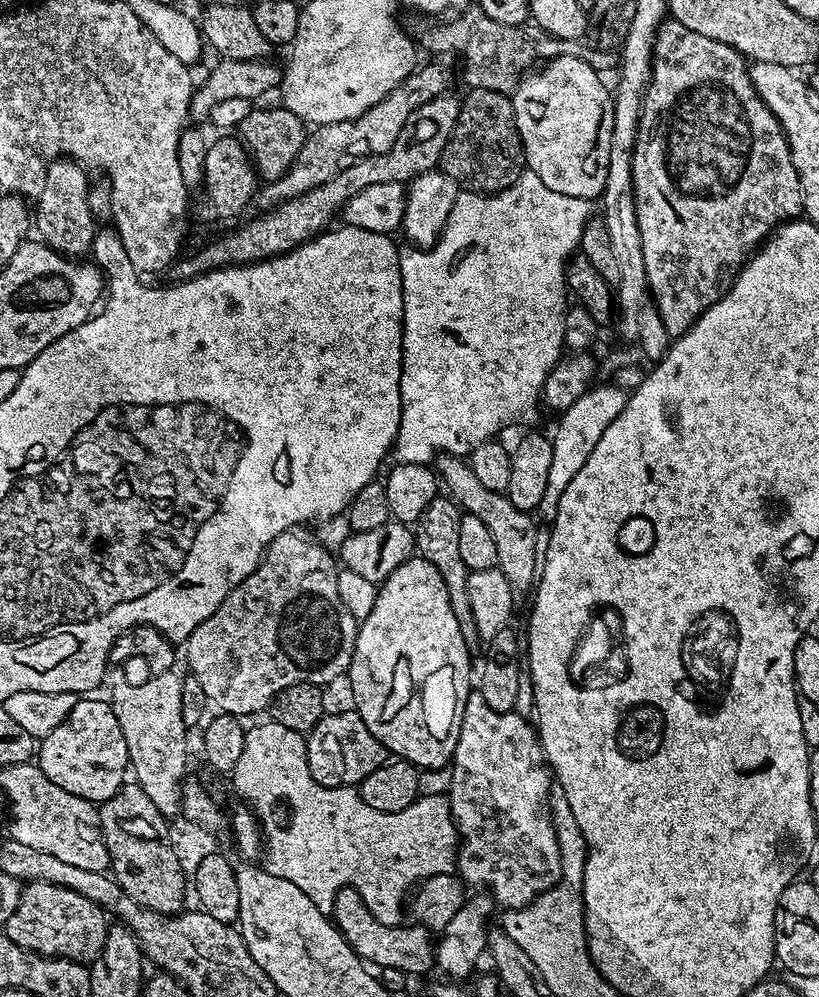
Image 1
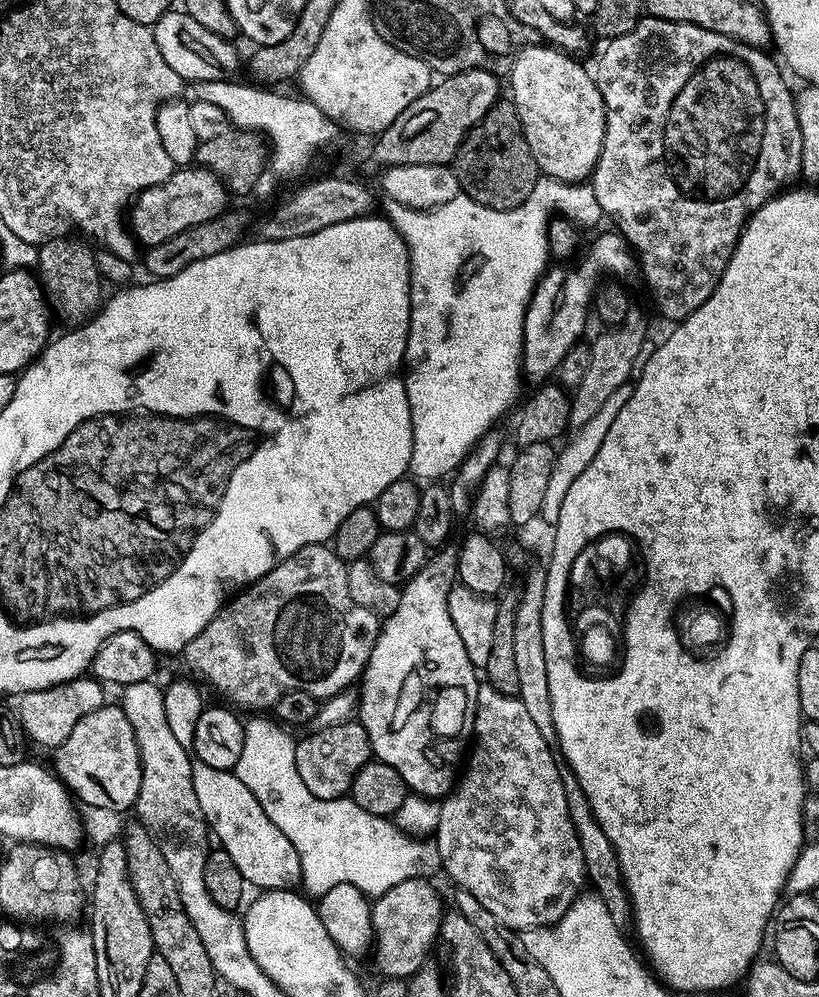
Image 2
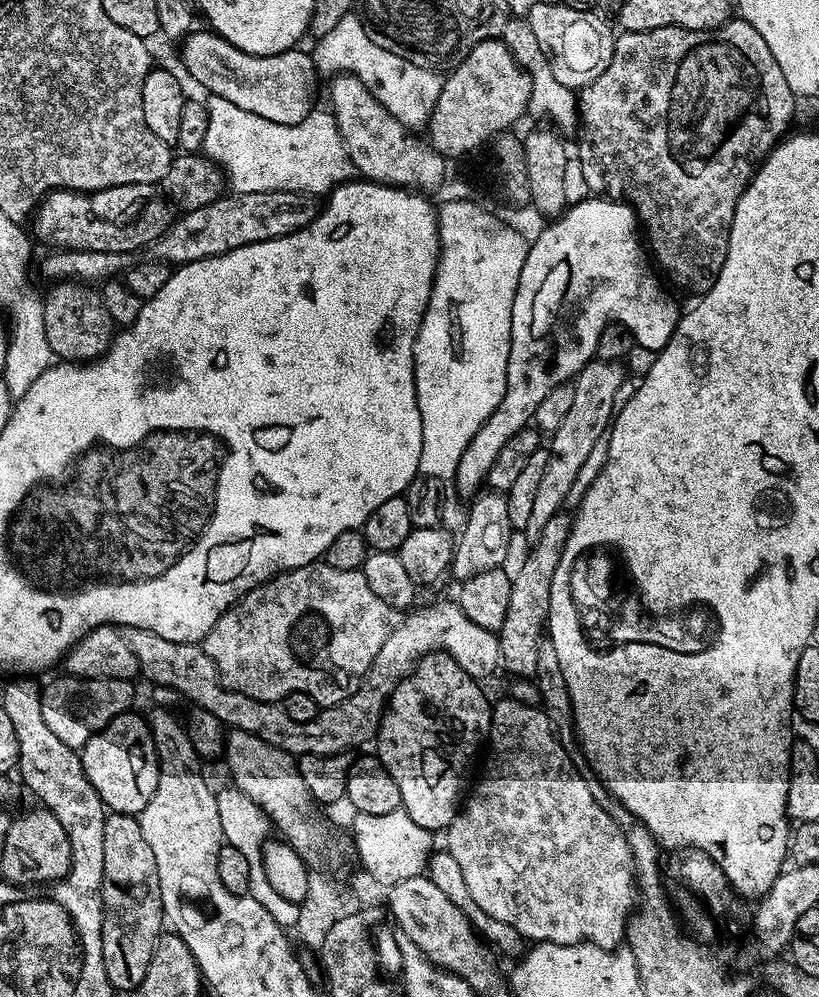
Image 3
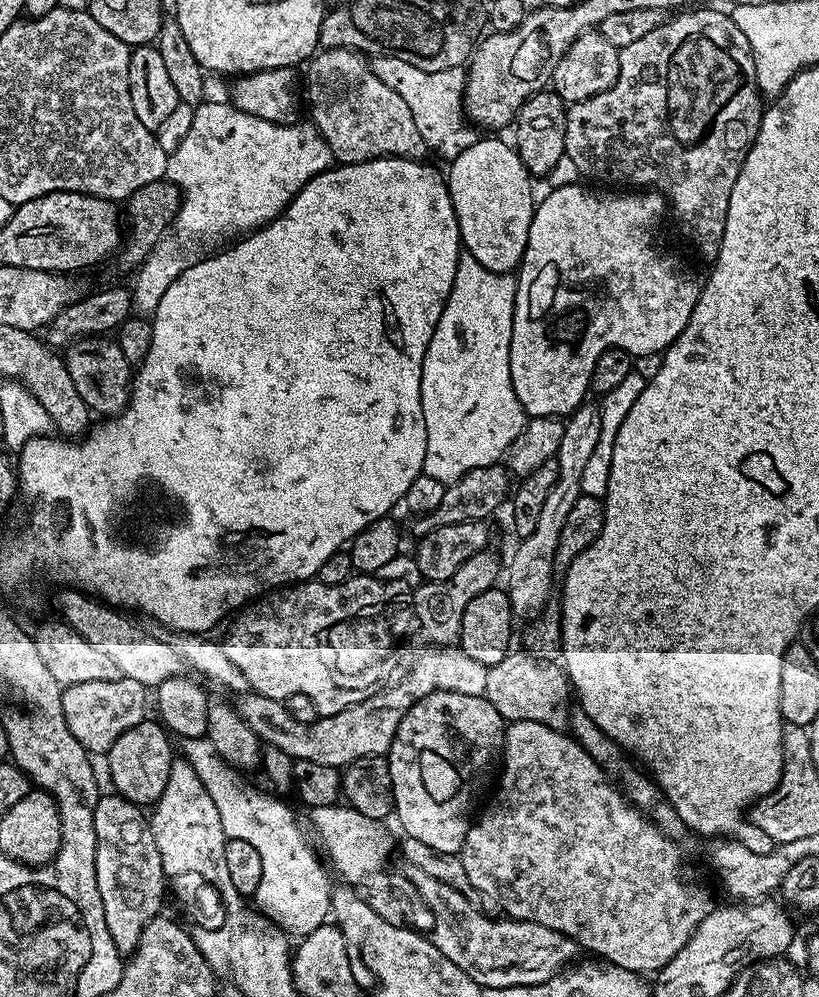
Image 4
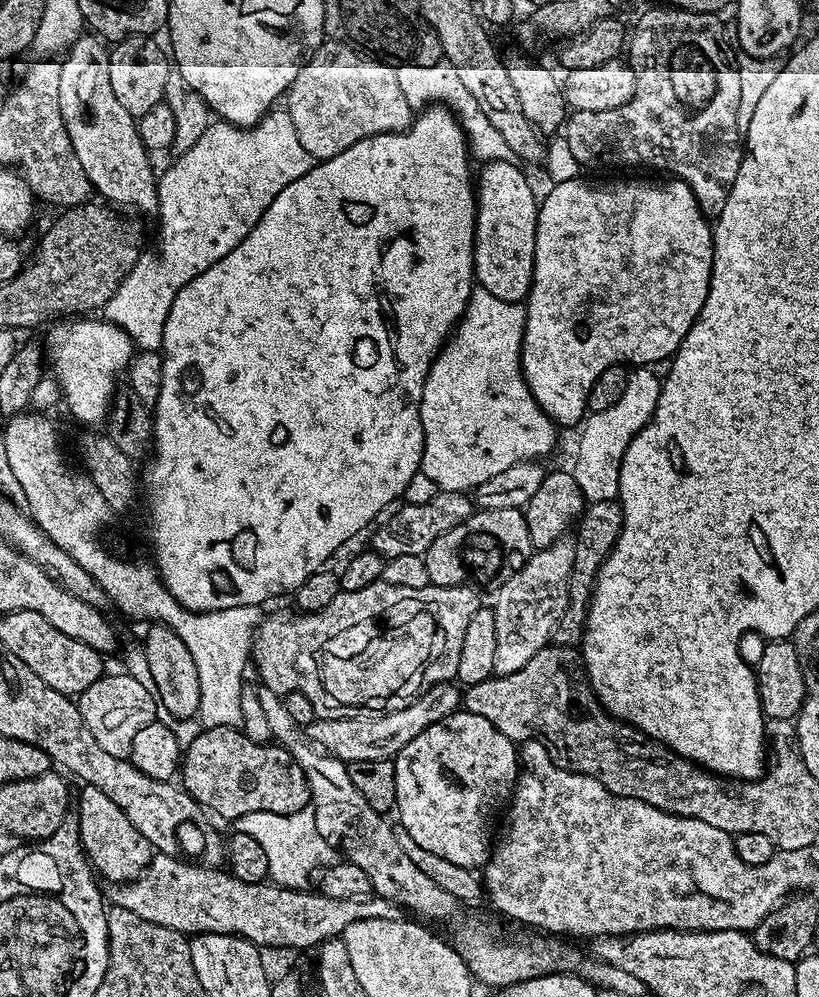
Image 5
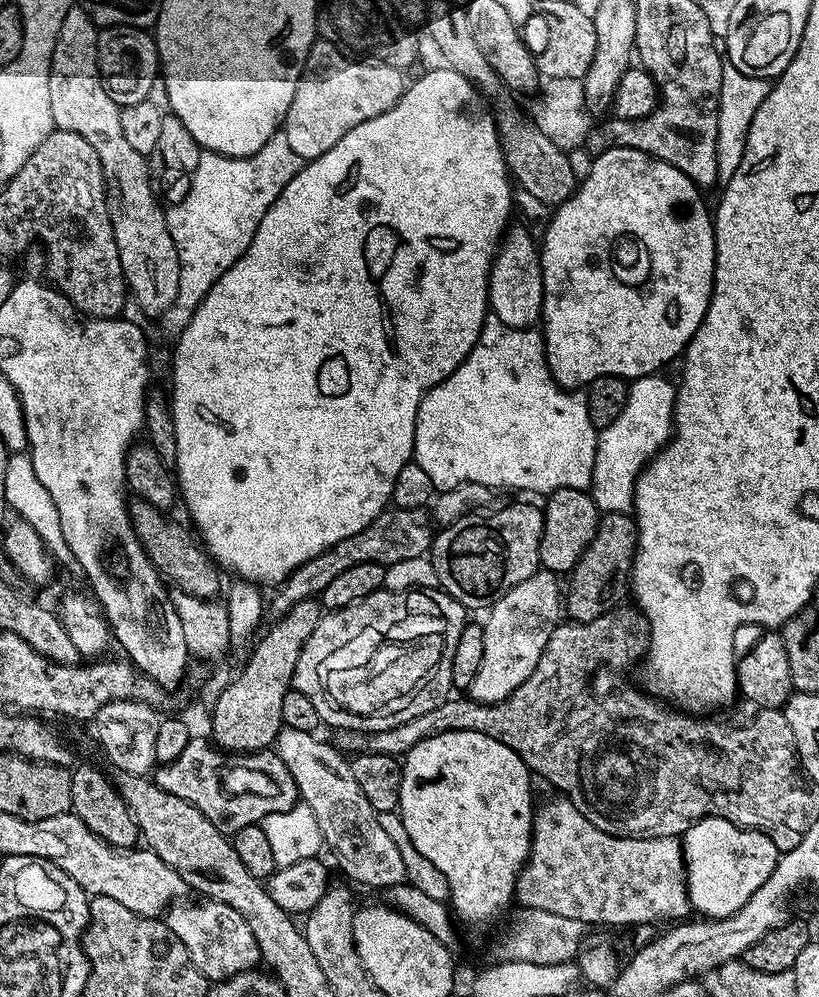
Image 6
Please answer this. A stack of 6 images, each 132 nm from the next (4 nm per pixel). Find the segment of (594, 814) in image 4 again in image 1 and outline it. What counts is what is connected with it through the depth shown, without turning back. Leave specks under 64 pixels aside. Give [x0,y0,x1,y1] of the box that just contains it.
[446,690,560,910]

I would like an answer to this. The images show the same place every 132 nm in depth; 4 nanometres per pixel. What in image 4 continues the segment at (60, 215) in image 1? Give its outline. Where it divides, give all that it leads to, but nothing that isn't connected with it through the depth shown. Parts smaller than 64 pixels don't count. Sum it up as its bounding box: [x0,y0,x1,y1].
[64,338,134,418]

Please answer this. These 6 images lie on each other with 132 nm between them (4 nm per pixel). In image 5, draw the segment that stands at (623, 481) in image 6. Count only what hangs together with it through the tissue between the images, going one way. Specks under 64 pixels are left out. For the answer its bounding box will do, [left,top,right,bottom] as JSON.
[570,366,661,504]

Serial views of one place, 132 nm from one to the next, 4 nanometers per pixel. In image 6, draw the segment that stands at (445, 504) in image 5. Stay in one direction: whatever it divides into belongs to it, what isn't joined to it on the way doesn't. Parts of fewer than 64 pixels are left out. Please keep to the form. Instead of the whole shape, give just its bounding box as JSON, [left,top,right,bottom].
[270,506,434,618]

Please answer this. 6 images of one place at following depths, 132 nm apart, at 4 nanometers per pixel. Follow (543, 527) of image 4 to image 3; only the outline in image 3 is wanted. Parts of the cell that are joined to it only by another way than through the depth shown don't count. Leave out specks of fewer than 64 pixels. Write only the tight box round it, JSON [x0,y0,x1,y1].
[526,358,626,538]

